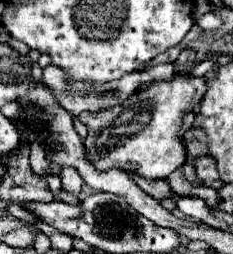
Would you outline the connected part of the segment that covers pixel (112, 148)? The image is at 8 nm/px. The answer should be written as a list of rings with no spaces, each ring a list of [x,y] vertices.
[[[174,74],[172,80],[154,82],[144,90],[134,92],[124,102],[102,112],[82,112],[80,120],[88,126],[84,140],[88,160],[96,168],[120,168],[124,172],[136,170],[144,178],[168,178],[184,160],[186,148],[180,138],[184,116],[194,110],[208,90],[208,78]]]

